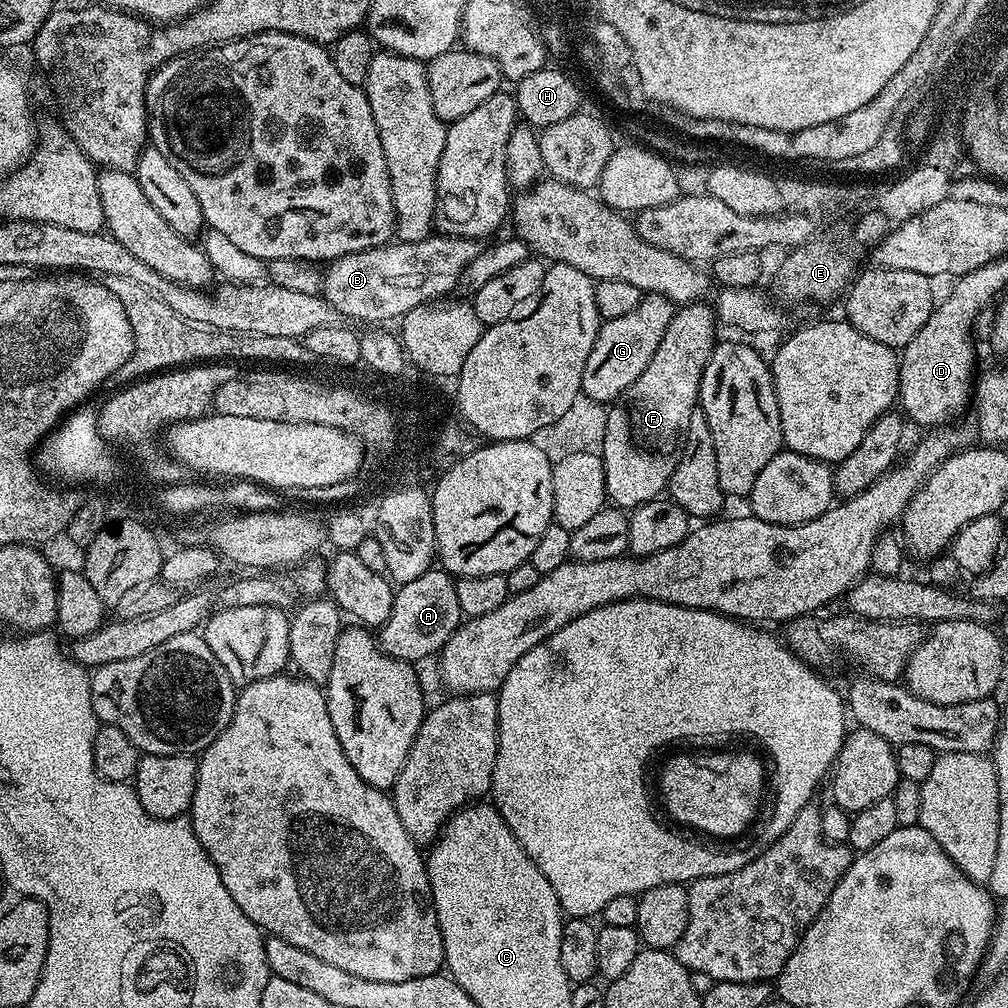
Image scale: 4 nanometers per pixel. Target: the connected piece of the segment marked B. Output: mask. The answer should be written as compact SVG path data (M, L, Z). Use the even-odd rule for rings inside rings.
M433 234L418 242L401 240L389 242L370 250L346 254L327 265L324 272L322 295L333 304L334 310L340 313L341 317L353 316L356 320L372 320L368 322L388 322L384 320L396 322L419 304L439 301L441 298L447 297L449 295L447 292L452 287L456 288L459 285L463 270L470 265L474 258L478 257L481 249L482 244L479 240Z

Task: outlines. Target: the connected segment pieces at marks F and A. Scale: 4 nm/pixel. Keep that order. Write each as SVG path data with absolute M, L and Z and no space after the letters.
M697 302L683 305L683 307L674 314L670 326L666 326L666 334L662 338L662 346L658 346L658 350L654 350L654 358L650 358L650 366L646 366L646 370L642 370L642 374L625 390L623 396L607 409L608 417L606 418L606 432L602 455L604 458L604 473L606 474L608 500L611 501L615 507L621 510L631 510L642 503L657 499L657 497L667 489L668 481L672 479L672 471L676 468L678 453L684 443L684 432L690 426L690 414L697 411L700 402L700 383L702 382L702 374L706 370L706 362L710 362L712 352L716 349L718 343L716 328L718 329L718 321L711 303Z
M433 566L427 572L418 574L418 578L399 585L395 593L390 616L378 629L381 650L388 656L409 662L424 660L427 656L435 657L462 623L456 580L449 573Z

